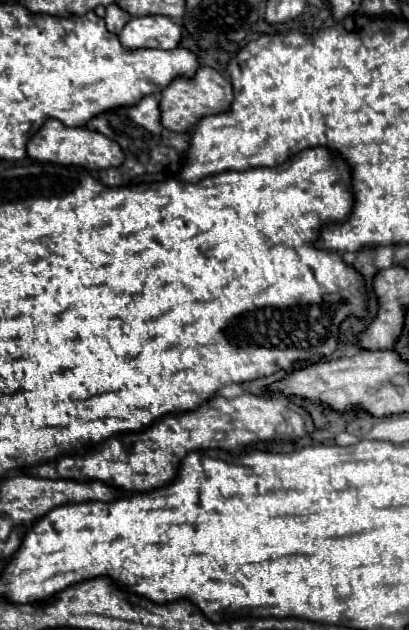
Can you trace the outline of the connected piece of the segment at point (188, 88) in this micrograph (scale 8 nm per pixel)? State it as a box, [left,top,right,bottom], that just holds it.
[159,67,233,133]

